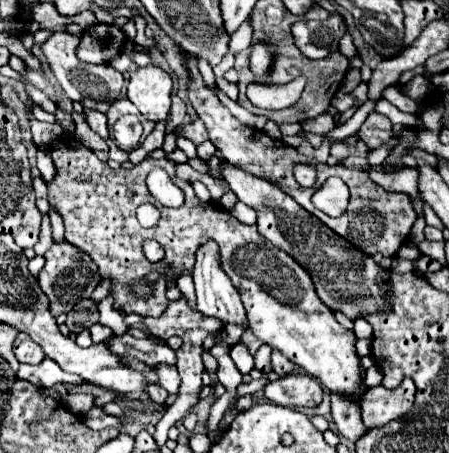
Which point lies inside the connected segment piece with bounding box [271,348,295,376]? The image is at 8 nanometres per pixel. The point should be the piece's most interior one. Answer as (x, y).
(281, 365)

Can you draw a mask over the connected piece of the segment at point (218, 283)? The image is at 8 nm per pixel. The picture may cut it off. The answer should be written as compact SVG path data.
M209 240L199 250L195 252L195 266L193 266L193 280L195 280L195 294L197 294L197 310L205 316L215 316L221 318L227 324L241 324L247 328L247 316L243 302L239 298L239 292L231 284L229 276L221 268L221 258L219 258L219 246Z

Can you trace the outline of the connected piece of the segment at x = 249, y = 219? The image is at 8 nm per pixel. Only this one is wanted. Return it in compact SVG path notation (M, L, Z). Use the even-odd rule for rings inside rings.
M237 202L235 208L231 210L231 214L243 224L253 224L253 220L257 220L257 214L249 206L245 206L243 202Z

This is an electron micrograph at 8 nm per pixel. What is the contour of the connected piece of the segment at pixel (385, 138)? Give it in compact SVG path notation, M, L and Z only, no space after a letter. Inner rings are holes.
M371 112L369 118L361 124L357 136L367 144L369 150L375 150L393 138L393 124L387 116L379 112Z

